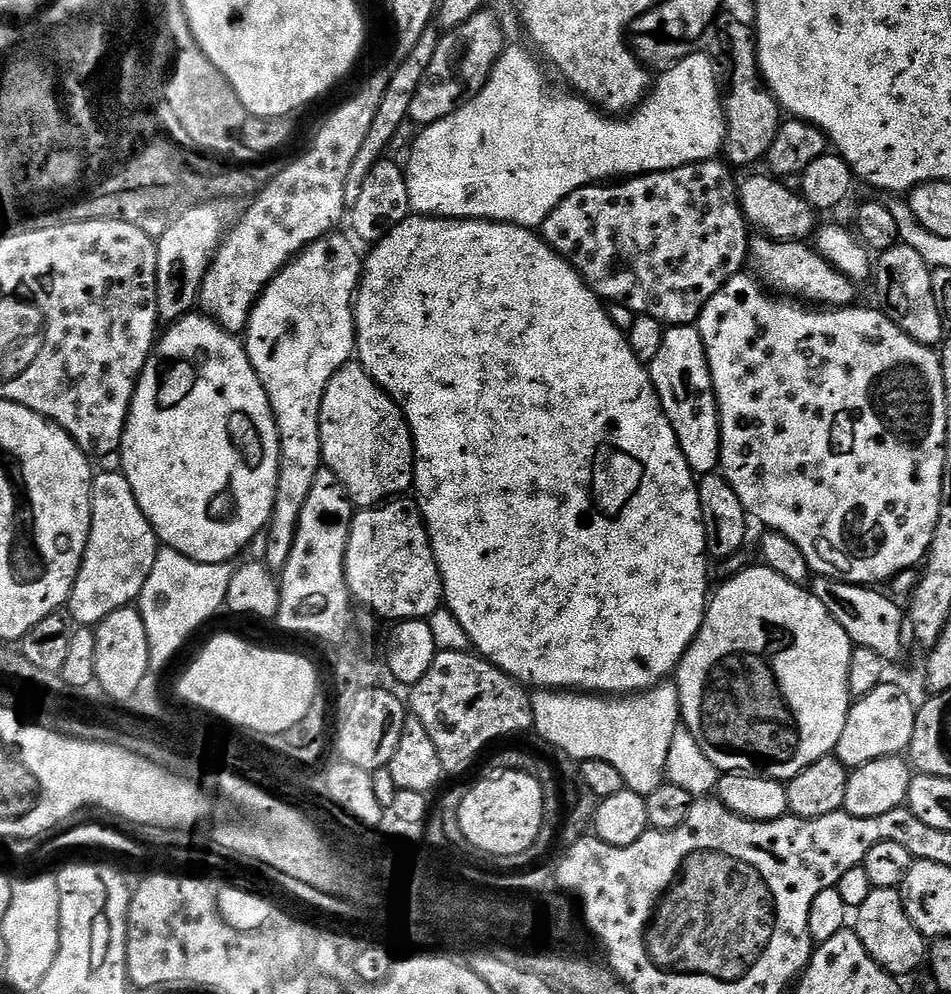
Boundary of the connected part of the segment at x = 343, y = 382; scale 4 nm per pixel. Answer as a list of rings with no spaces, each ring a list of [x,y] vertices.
[[[358,362],[343,364],[330,378],[320,411],[320,441],[323,467],[338,474],[357,509],[374,508],[413,487],[416,451],[412,449],[412,431],[402,410],[370,378]]]

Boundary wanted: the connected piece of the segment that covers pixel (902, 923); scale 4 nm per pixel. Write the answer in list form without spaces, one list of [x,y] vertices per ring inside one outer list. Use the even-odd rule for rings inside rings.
[[[873,888],[870,898],[862,902],[862,906],[854,912],[854,930],[866,946],[870,958],[878,962],[886,971],[897,978],[905,978],[911,972],[920,968],[920,963],[925,963],[930,952],[929,941],[910,922],[904,909],[904,897],[895,888]]]

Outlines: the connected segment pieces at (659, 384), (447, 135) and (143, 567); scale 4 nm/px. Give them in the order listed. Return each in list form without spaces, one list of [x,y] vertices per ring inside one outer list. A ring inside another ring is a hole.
[[[672,326],[662,338],[662,347],[650,365],[652,385],[660,399],[660,409],[666,414],[670,426],[674,426],[674,434],[678,438],[678,446],[697,477],[715,473],[720,467],[720,412],[716,409],[716,392],[712,388],[712,375],[706,358],[704,343],[700,337],[699,327]]]
[[[505,47],[496,64],[492,67],[487,82],[478,90],[470,102],[466,102],[454,114],[442,118],[438,122],[421,127],[407,153],[408,166],[403,169],[406,190],[409,191],[409,206],[417,216],[441,216],[444,220],[493,220],[499,224],[513,224],[519,228],[539,229],[555,208],[560,205],[574,190],[599,185],[601,182],[612,182],[617,178],[631,178],[645,176],[648,172],[665,172],[678,166],[696,164],[699,160],[711,160],[721,155],[726,134],[724,121],[724,106],[722,103],[722,88],[718,83],[718,68],[706,53],[694,50],[682,62],[678,62],[670,70],[659,73],[658,79],[653,83],[649,93],[644,98],[644,103],[635,109],[627,118],[613,118],[605,114],[596,105],[588,103],[583,96],[559,96],[556,92],[547,92],[544,89],[544,76],[540,73],[538,65],[532,61],[533,53],[524,48]]]
[[[96,472],[92,478],[92,521],[84,557],[78,561],[80,569],[72,592],[68,596],[66,612],[80,626],[95,626],[114,610],[135,605],[140,599],[142,586],[154,568],[154,558],[158,551],[156,531],[150,526],[146,514],[130,490],[123,472]]]

